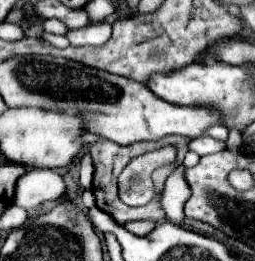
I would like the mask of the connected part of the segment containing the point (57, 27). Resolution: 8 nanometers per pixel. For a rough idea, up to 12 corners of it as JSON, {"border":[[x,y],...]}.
{"border":[[45,19],[43,31],[65,35],[67,27],[59,19]]}

